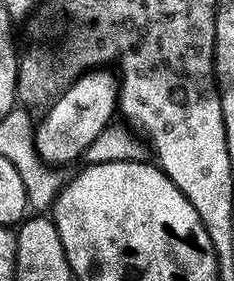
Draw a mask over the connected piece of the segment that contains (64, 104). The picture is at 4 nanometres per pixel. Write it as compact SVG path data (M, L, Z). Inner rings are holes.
M93 68L74 77L77 79L57 99L52 99L53 107L46 112L45 119L36 123L33 131L35 148L50 166L65 168L68 162L80 159L92 141L114 121L119 110L119 78L110 70Z

